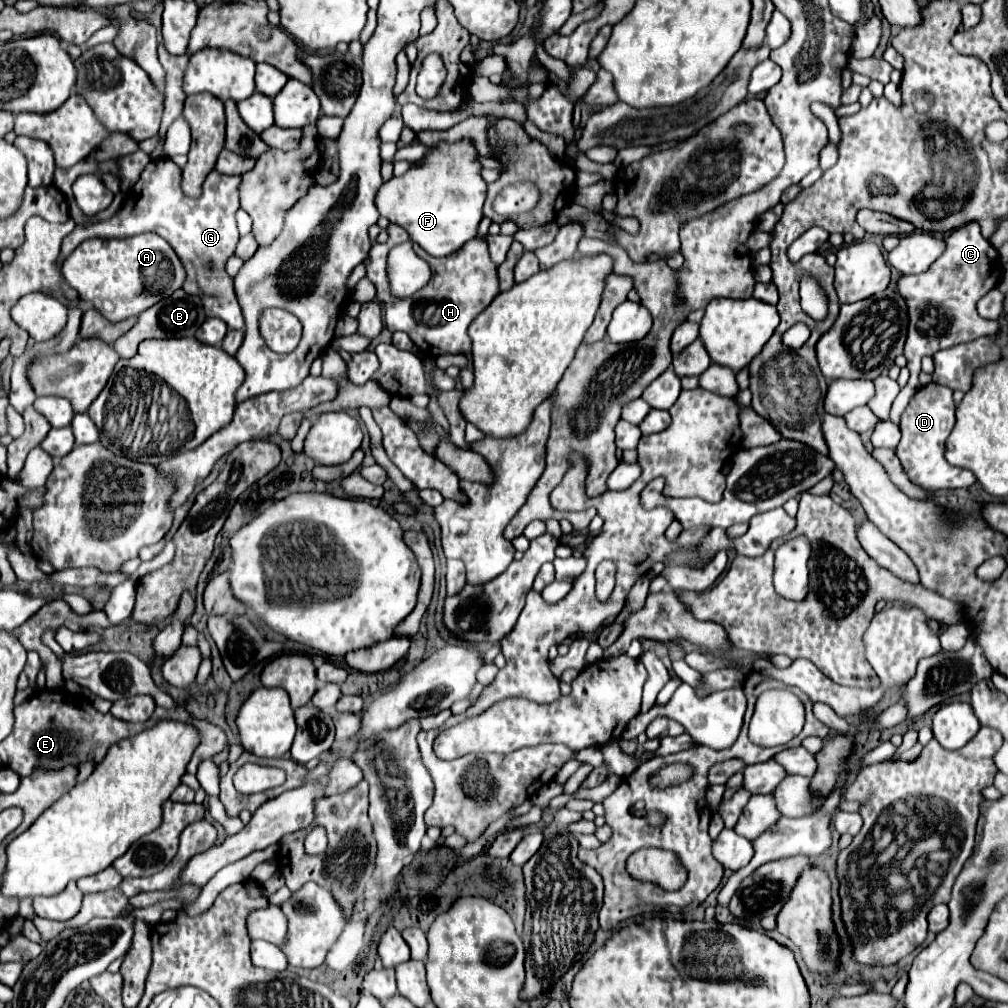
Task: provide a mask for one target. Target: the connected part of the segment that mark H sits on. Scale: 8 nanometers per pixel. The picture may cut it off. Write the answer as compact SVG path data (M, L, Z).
M389 225L387 233L389 233L387 243L375 243L369 251L369 263L367 263L367 277L373 281L377 289L377 299L385 307L387 329L391 333L405 331L411 337L411 341L429 357L439 357L443 353L463 353L463 355L471 353L468 327L499 293L497 267L489 259L487 241L485 239L467 241L457 253L447 257L433 257L427 251L423 251L417 243L413 243L415 253L431 265L433 277L429 285L419 293L415 293L411 299L393 299L389 293L389 283L385 273L387 253L397 243L409 241L409 235L403 227L397 225Z

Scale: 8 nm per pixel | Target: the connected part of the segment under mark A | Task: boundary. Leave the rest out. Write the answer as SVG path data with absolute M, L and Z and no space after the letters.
M141 233L127 239L87 239L63 261L61 273L69 287L79 293L81 301L91 303L103 317L113 323L143 313L163 297L177 291L185 281L185 269L181 261L177 259L171 245L157 233Z

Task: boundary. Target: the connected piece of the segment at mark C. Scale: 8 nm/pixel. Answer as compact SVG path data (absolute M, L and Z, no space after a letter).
M967 223L959 229L955 229L947 237L945 253L921 275L905 275L899 279L899 293L907 299L909 307L909 331L907 331L907 343L905 343L905 357L907 357L907 369L911 371L909 383L901 389L897 395L897 401L893 401L891 407L891 421L899 423L901 411L907 407L909 399L915 395L919 385L919 371L921 371L921 359L925 355L933 355L941 349L973 341L983 335L995 335L997 333L997 321L989 321L979 317L975 303L985 295L985 289L993 289L997 281L1001 279L1001 257L999 251L981 235L981 229L977 223Z

